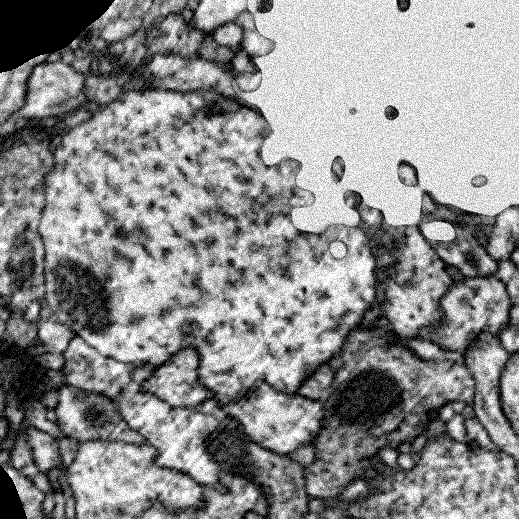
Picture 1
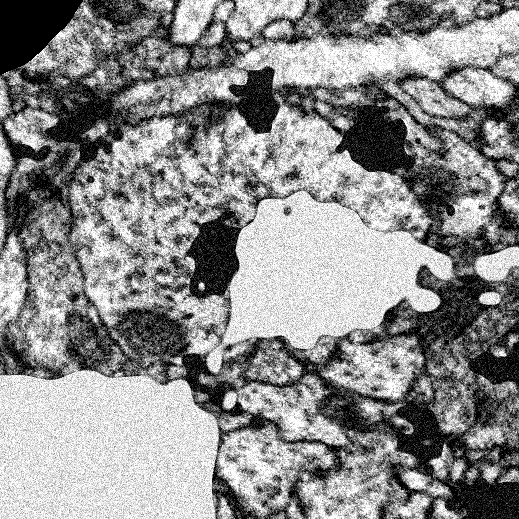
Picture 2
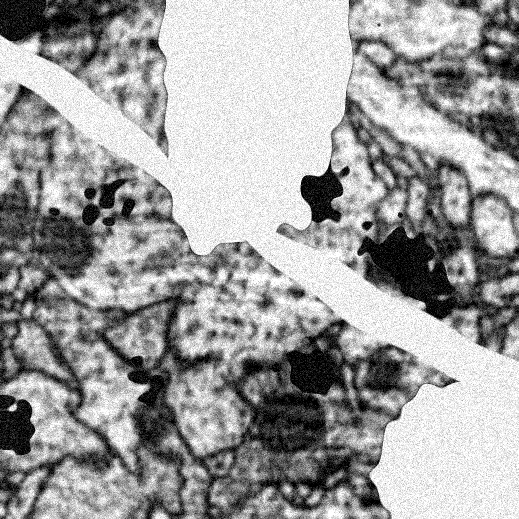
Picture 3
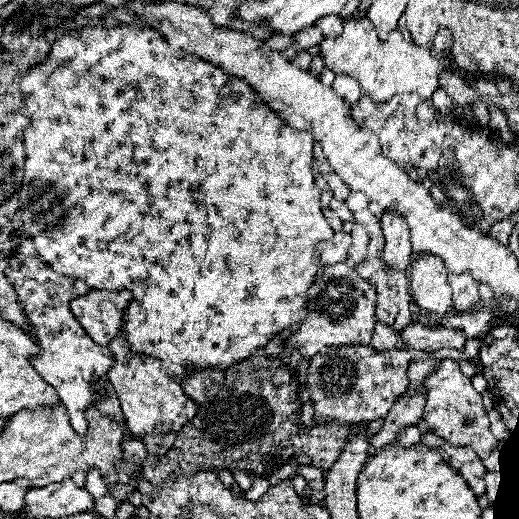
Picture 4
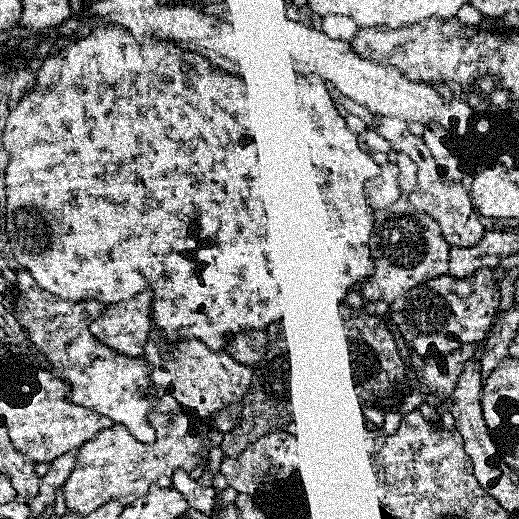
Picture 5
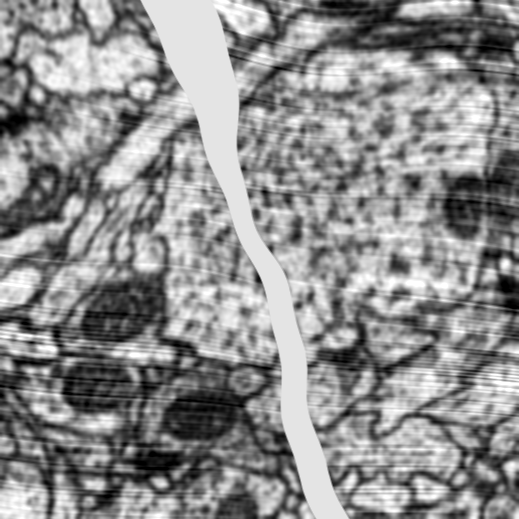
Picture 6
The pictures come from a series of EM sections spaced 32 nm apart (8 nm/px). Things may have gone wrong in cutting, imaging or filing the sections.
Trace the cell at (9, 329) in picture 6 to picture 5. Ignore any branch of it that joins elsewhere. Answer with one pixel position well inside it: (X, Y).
(493, 248)

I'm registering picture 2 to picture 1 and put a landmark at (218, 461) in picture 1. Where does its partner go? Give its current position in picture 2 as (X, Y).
(343, 425)

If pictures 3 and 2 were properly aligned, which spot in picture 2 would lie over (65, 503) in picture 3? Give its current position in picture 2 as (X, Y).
(333, 512)

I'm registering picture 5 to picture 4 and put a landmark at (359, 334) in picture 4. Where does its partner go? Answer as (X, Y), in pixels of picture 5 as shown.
(435, 269)

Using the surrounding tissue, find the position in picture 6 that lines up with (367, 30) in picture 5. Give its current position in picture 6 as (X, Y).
(120, 98)

